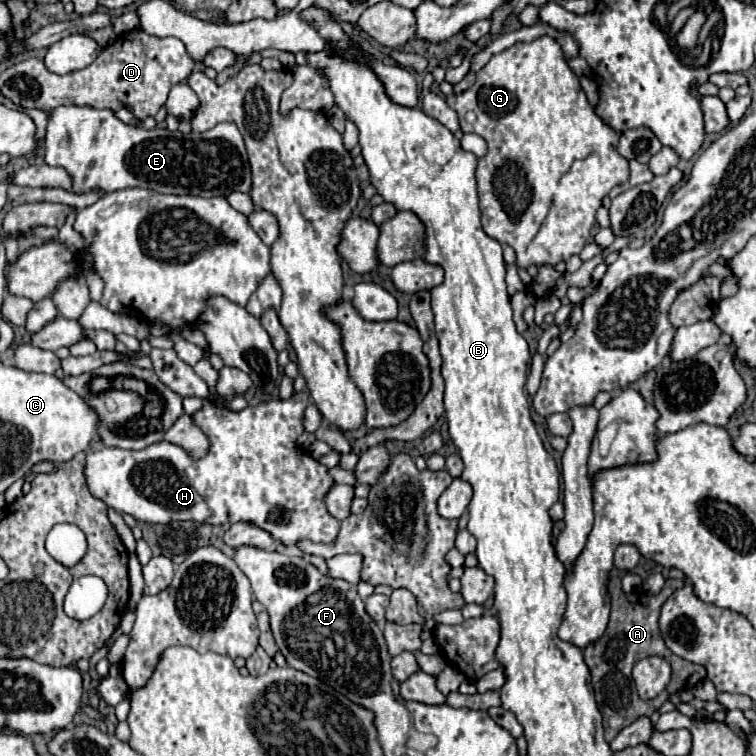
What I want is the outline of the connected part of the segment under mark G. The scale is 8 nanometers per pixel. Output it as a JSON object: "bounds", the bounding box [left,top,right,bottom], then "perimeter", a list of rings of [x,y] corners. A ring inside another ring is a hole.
{"bounds":[447,36,629,268],"perimeter":[[[549,36],[533,42],[517,42],[505,52],[491,56],[483,72],[477,72],[477,82],[461,94],[447,96],[447,104],[459,114],[461,130],[479,134],[489,146],[477,164],[483,230],[501,244],[509,244],[517,252],[517,266],[523,268],[531,264],[555,266],[579,254],[591,238],[601,200],[613,186],[627,184],[629,162],[617,152],[619,134],[595,114],[561,46]],[[467,112],[475,114],[475,122],[465,120]]]}

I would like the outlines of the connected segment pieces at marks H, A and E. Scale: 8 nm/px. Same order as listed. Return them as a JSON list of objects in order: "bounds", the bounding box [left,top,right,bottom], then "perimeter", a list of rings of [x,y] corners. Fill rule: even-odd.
[{"bounds":[85,392,341,546],"perimeter":[[[295,392],[289,400],[273,398],[257,406],[247,406],[241,412],[233,412],[229,408],[217,406],[211,400],[205,400],[203,408],[193,416],[193,422],[211,440],[211,448],[205,458],[193,460],[185,450],[167,442],[157,442],[143,450],[97,448],[91,450],[85,458],[85,478],[89,492],[95,498],[103,500],[109,508],[115,508],[117,512],[129,514],[135,520],[147,524],[193,520],[227,526],[245,520],[267,530],[285,546],[295,546],[299,538],[309,538],[311,542],[321,544],[333,544],[339,536],[341,522],[333,518],[323,504],[323,496],[333,486],[333,480],[327,468],[313,460],[297,444],[297,436],[303,434],[303,410],[307,402],[307,392]]]},{"bounds":[583,576,705,742],"perimeter":[[[613,576],[609,580],[609,594],[611,594],[611,620],[609,620],[609,628],[607,628],[607,632],[595,644],[589,644],[583,650],[585,664],[591,670],[591,682],[593,682],[595,698],[597,698],[599,710],[603,714],[605,740],[607,742],[611,742],[619,734],[619,730],[623,726],[627,726],[627,724],[635,722],[637,718],[647,716],[651,712],[651,710],[647,710],[647,708],[651,708],[651,702],[643,702],[637,696],[637,690],[633,688],[633,680],[631,680],[633,662],[637,662],[639,658],[657,654],[657,656],[663,656],[671,664],[673,676],[671,676],[671,684],[667,686],[667,696],[675,694],[681,688],[693,688],[695,684],[699,684],[705,678],[703,668],[697,668],[691,662],[681,660],[679,656],[675,656],[665,646],[665,642],[661,638],[661,632],[659,632],[659,624],[657,624],[659,612],[661,612],[661,606],[665,604],[665,600],[675,590],[679,590],[683,586],[685,586],[685,580],[673,580],[673,578],[669,578],[659,594],[643,594],[643,602],[641,602],[635,594],[625,594],[621,590],[621,578],[619,576]],[[611,722],[617,722],[615,724],[617,728],[613,728]]]},{"bounds":[45,104,251,196],"perimeter":[[[67,104],[49,114],[45,134],[45,162],[61,166],[73,176],[73,194],[95,188],[113,192],[123,188],[149,188],[161,194],[227,196],[233,190],[249,192],[251,170],[245,142],[233,122],[221,122],[213,130],[195,134],[195,140],[167,128],[145,130],[127,126],[111,110]]]}]

